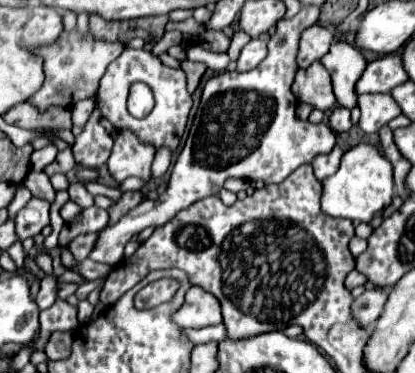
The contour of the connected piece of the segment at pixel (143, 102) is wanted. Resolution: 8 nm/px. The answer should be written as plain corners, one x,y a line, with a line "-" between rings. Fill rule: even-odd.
133,83
131,87
131,95
127,101
129,113
133,117
147,117
147,113
151,113
155,101
153,101
153,93
149,93
149,87
143,83

